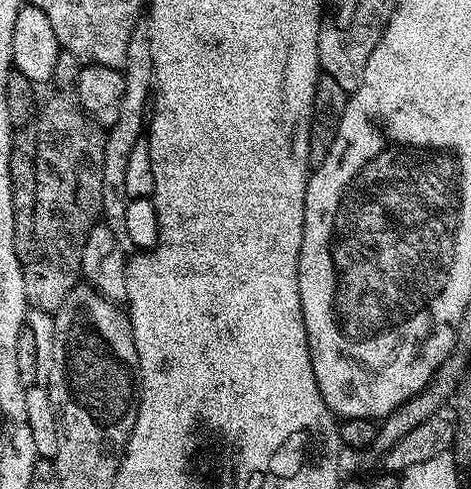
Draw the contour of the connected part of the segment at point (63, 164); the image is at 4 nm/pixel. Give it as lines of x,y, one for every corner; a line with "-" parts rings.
59,89
47,99
47,104
40,106
37,111
37,118
33,123
35,132
35,144
37,145
37,201
35,202
35,212
33,213
33,237
35,245
31,249
31,256
25,260
21,267
21,278
25,281
25,297
32,308
39,311
54,313
59,310
59,306
65,301
65,297
77,286
81,279
81,257
85,249
87,234
100,222
103,214
103,166
105,165
105,141
107,140
104,128
93,122
83,111
83,106
79,96
71,89

